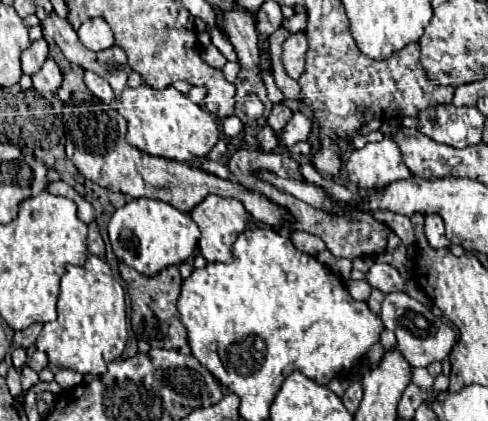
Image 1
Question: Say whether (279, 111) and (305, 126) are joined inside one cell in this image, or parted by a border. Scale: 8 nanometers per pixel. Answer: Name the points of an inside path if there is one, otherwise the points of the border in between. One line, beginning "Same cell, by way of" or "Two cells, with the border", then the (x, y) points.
Two cells, with the border (278, 138), (279, 135), (282, 134), (285, 125), (287, 125), (287, 123), (289, 122), (289, 119), (291, 119), (293, 113)

